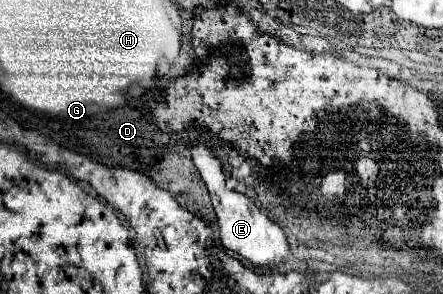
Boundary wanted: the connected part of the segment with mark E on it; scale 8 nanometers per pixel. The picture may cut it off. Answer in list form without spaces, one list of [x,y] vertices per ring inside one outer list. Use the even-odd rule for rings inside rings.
[[[193,143],[191,145],[191,157],[193,157],[193,163],[195,163],[201,179],[205,181],[205,185],[209,189],[211,203],[215,207],[219,227],[221,227],[223,247],[239,253],[241,257],[249,259],[255,265],[269,265],[269,263],[277,265],[277,263],[285,261],[289,255],[289,243],[287,243],[283,229],[277,223],[273,223],[267,215],[263,215],[255,207],[251,197],[241,195],[237,191],[229,191],[225,187],[225,173],[223,173],[223,165],[217,159],[217,155],[205,143]]]

